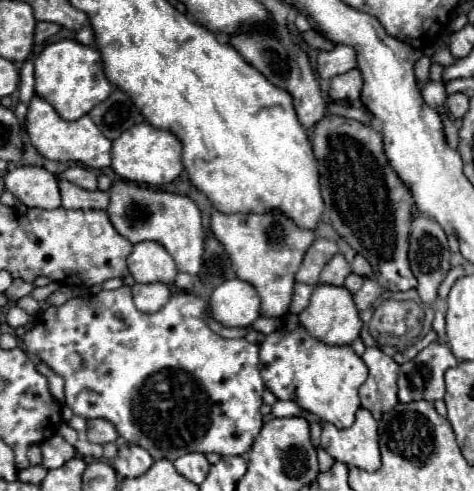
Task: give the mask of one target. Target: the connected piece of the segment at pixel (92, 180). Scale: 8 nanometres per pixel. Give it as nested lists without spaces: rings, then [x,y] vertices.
[[[71,166],[59,174],[61,180],[67,180],[75,186],[81,186],[85,190],[95,190],[97,188],[97,174],[85,166]]]

